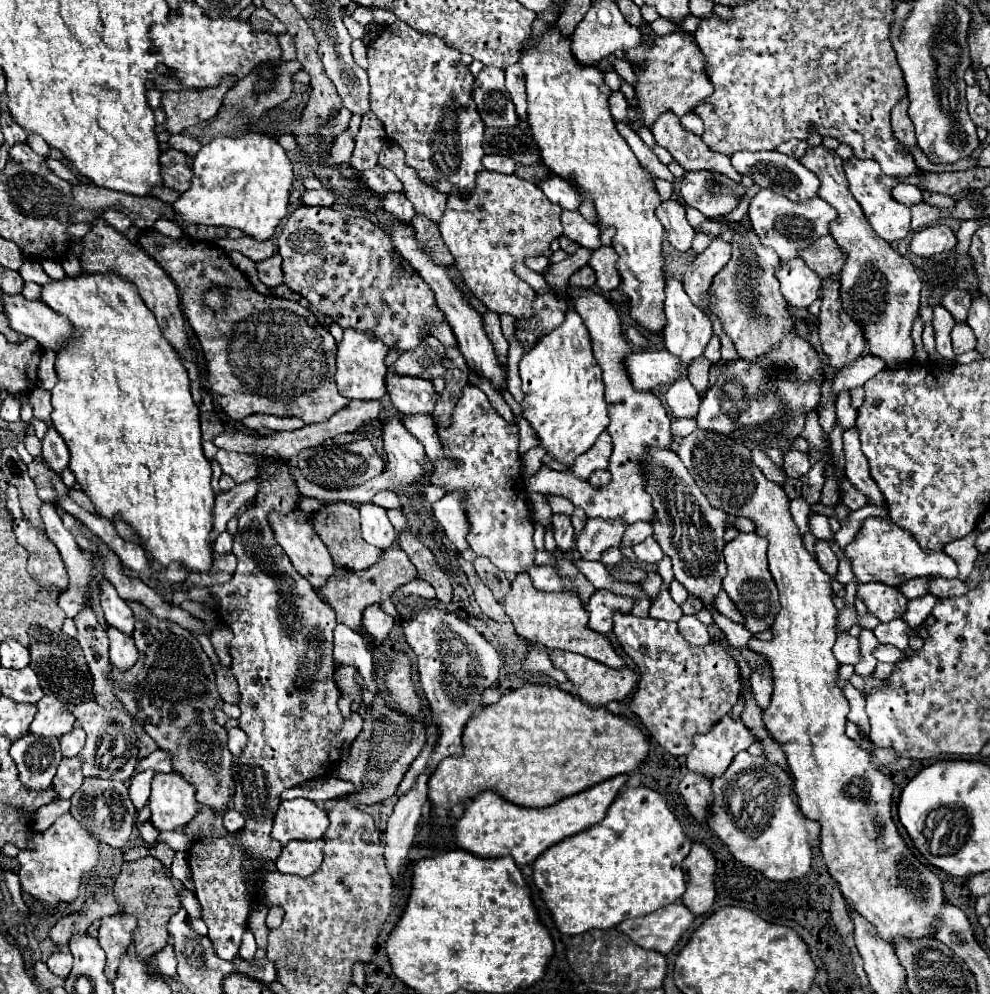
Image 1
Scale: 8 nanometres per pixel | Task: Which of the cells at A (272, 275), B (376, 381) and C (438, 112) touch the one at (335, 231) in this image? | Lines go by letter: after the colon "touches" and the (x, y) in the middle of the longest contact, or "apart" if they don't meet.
A: touches (281, 266)
B: touches (369, 332)
C: apart

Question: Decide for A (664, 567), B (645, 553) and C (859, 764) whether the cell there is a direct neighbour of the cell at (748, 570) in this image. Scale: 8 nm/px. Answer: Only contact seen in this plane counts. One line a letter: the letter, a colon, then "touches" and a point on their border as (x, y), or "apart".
A: apart
B: apart
C: touches (771, 576)

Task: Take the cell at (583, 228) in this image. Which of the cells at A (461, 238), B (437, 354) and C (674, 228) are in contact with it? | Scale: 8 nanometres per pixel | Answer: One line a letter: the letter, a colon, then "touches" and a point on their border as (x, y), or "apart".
A: touches (561, 223)
B: apart
C: apart

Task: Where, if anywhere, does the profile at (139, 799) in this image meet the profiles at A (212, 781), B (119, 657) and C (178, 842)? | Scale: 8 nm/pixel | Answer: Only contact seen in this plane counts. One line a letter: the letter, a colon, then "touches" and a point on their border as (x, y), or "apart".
A: apart
B: apart
C: apart

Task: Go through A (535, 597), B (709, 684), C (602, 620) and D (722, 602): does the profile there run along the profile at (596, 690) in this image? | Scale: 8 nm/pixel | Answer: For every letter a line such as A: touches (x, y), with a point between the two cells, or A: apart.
A: touches (586, 656)
B: touches (636, 682)
C: apart
D: apart

